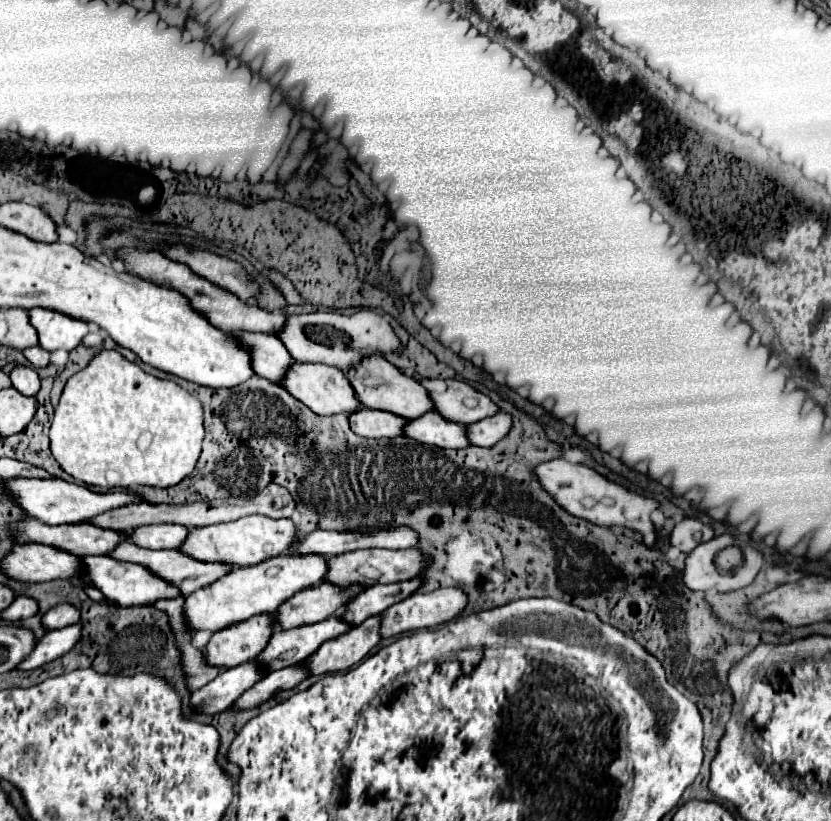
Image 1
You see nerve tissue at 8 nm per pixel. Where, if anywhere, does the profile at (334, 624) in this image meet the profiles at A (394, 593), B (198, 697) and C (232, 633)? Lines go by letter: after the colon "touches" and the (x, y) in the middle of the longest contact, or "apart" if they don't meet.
A: touches (345, 621)
B: touches (261, 665)
C: touches (266, 644)

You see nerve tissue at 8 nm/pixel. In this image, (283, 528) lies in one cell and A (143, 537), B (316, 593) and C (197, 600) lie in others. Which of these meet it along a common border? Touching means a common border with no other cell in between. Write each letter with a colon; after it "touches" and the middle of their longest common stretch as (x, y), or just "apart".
A: touches (184, 540)
B: apart
C: touches (262, 560)

